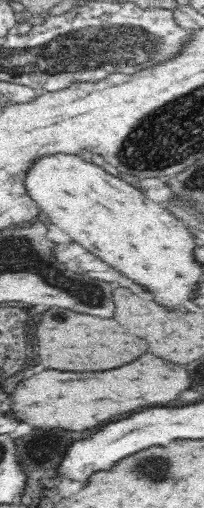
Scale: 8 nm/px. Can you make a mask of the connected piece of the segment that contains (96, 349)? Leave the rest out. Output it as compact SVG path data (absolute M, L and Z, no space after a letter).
M47 307L38 324L38 360L46 370L64 372L104 372L124 366L144 352L148 342L126 334L114 318L98 318L90 314L76 314L66 308Z

